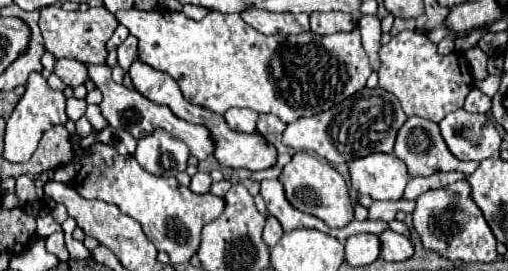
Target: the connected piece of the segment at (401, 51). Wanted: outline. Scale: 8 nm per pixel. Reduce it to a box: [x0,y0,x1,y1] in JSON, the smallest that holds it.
[379,30,473,123]

